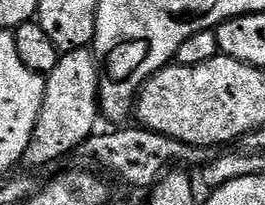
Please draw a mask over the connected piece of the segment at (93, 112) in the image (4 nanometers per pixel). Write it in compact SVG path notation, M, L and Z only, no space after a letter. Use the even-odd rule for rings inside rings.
M92 49L66 50L61 55L55 72L45 78L43 104L39 108L39 120L35 120L35 132L25 149L24 165L49 166L60 158L72 155L98 129L99 119L99 71L97 56Z

